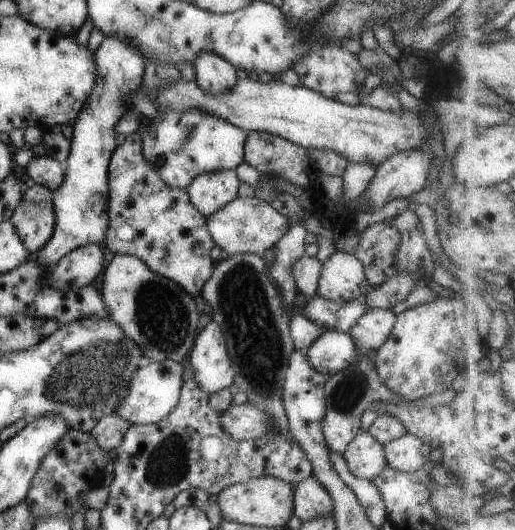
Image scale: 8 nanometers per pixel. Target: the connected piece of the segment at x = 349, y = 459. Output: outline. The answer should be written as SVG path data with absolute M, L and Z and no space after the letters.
M364 431L350 439L341 455L347 463L348 471L361 480L372 479L387 466L383 445Z

